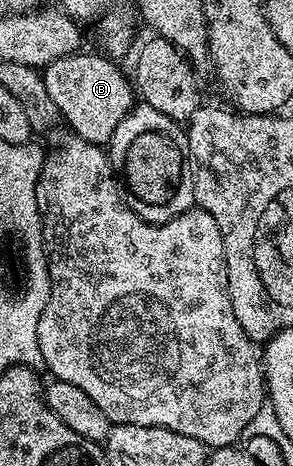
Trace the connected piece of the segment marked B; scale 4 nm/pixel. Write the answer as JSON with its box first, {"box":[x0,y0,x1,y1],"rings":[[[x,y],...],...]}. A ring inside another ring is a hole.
{"box":[45,53,136,144],"rings":[[[84,53],[65,54],[63,58],[57,58],[45,67],[48,96],[52,96],[63,119],[67,123],[70,121],[70,126],[74,129],[71,131],[77,137],[85,142],[106,144],[116,132],[116,124],[120,124],[120,120],[124,120],[126,114],[134,109],[136,90],[127,71],[125,74],[115,59],[101,53]]]}

